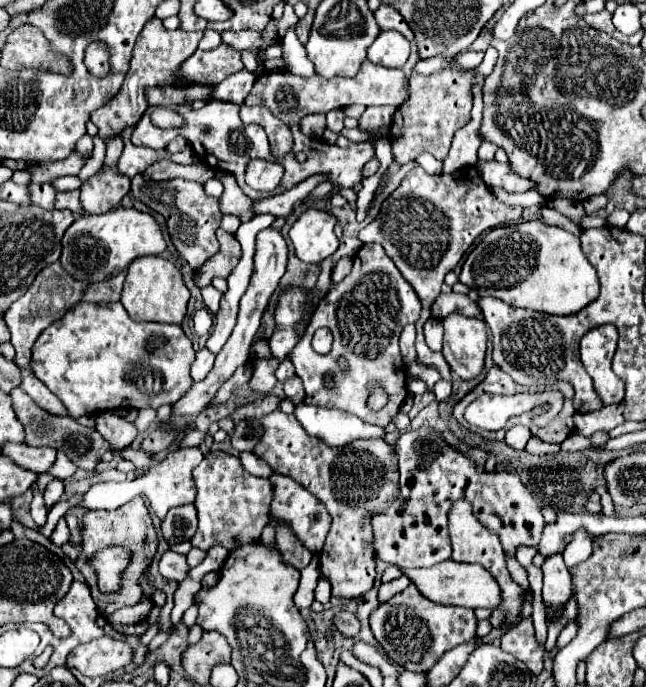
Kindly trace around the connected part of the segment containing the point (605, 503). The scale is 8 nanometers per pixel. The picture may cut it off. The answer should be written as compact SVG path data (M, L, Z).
M598 486L592 490L598 493L601 497L602 513L608 517L619 517L618 513L616 513L616 510L614 509L614 505L607 489L603 486Z

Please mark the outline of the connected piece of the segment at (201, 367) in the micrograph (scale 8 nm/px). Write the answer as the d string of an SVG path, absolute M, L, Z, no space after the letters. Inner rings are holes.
M206 347L200 349L200 351L196 353L196 361L192 363L192 373L190 373L192 381L194 381L194 383L202 381L202 379L206 377L206 373L212 369L212 365L214 365L214 355L212 355Z

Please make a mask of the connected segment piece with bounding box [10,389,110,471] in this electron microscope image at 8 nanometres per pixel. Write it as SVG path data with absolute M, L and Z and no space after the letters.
M14 389L12 395L12 407L14 413L18 417L18 421L24 425L26 429L26 443L34 445L34 447L54 447L54 449L64 449L66 455L82 469L86 471L94 471L98 461L102 459L102 455L106 451L110 451L110 443L106 439L102 439L102 435L96 429L88 429L82 427L78 421L74 421L72 417L58 417L58 415L50 415L46 411L42 411L22 389Z

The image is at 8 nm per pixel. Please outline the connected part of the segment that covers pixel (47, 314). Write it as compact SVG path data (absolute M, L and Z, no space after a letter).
M56 261L52 265L46 265L38 275L36 279L32 281L32 285L28 287L28 291L12 303L12 309L6 311L4 315L4 321L12 333L12 345L16 349L16 359L14 363L22 369L30 369L30 349L36 341L36 337L50 325L54 323L56 319L60 319L70 307L74 307L78 303L78 297L82 295L82 289L86 287L86 283L82 281L74 281L74 277L70 277L62 265Z

